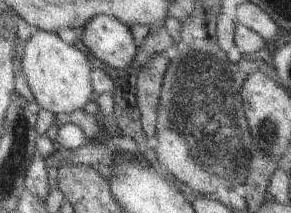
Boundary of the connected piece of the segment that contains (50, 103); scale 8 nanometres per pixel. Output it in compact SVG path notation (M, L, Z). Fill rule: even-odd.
M37 30L27 40L21 58L21 70L36 103L54 115L82 109L93 96L91 73L93 68L87 56L63 41L55 32Z

